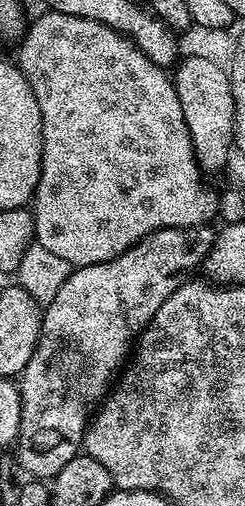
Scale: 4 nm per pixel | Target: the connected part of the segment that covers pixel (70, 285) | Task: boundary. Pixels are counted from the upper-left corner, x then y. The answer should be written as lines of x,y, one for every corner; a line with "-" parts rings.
210,225
160,229
146,235
139,243
133,243
112,261
71,270
55,299
45,304
42,336
38,338
36,349
22,370
18,383
22,408
16,463
21,470
23,467
30,474
27,476
42,481
53,480
54,475
68,465
68,461
80,454
92,409
97,408
111,390
120,368
131,354
132,344
152,321
156,309
160,309
160,305
164,305
164,301
176,293
180,284
191,278
190,271
197,272
201,268
202,260
212,249
215,234
215,228
210,228

